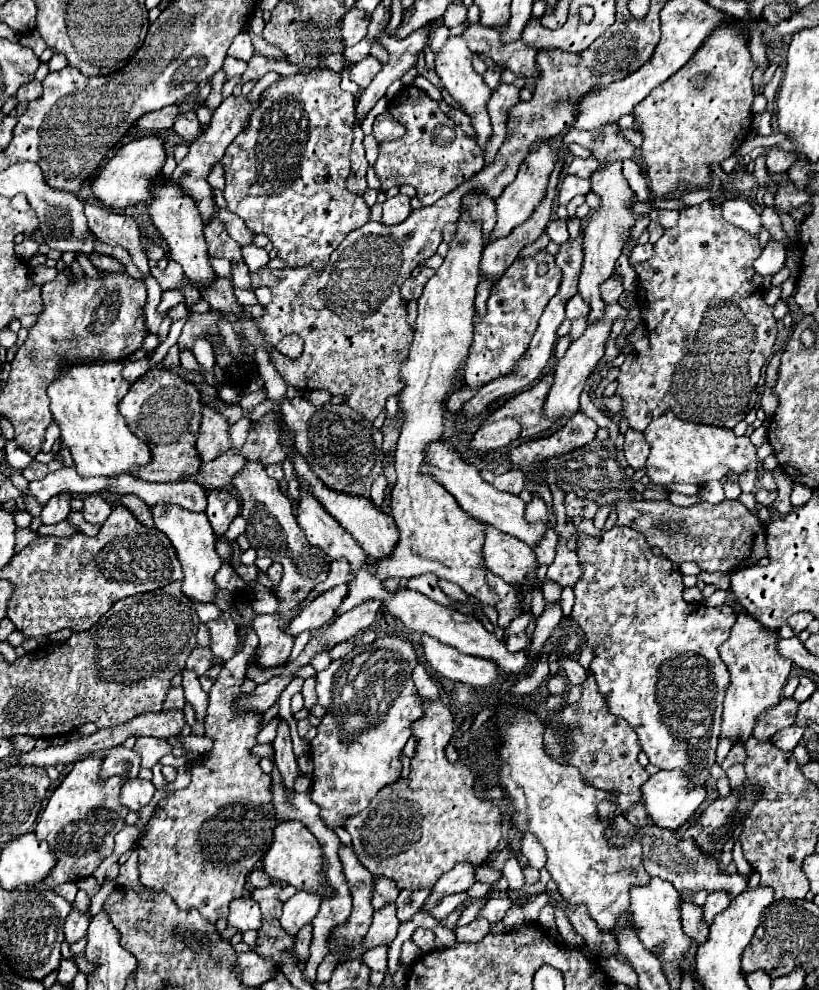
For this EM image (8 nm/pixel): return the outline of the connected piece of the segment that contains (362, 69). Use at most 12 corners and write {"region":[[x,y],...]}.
{"region":[[373,56],[357,62],[349,76],[361,88],[381,72],[381,62]]}

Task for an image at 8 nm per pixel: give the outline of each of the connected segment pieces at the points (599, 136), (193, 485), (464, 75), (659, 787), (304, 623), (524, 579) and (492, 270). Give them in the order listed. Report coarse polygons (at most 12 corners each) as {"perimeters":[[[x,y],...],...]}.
{"perimeters":[[[617,124],[595,132],[569,128],[565,144],[577,142],[605,162],[637,159],[638,151]],[[119,476],[115,488],[147,506],[177,504],[203,512],[207,494],[197,482],[153,484]],[[459,36],[435,56],[437,76],[471,118],[481,148],[493,136],[491,88]],[[661,770],[641,786],[653,824],[685,824],[707,796],[687,776]],[[345,584],[313,600],[285,632],[299,636],[335,618]],[[487,526],[483,560],[507,584],[533,588],[525,542]],[[563,156],[547,196],[527,224],[485,246],[483,280],[495,284],[523,246],[535,242],[551,220],[551,202]]]}

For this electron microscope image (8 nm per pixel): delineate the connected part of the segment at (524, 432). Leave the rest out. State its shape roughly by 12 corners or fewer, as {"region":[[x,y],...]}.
{"region":[[553,374],[533,388],[509,398],[481,424],[517,418],[519,440],[551,426],[541,418],[541,406]]}

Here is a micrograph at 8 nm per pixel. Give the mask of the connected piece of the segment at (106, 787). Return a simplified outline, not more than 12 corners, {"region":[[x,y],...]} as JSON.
{"region":[[93,754],[51,794],[35,836],[47,888],[91,876],[129,810]]}

